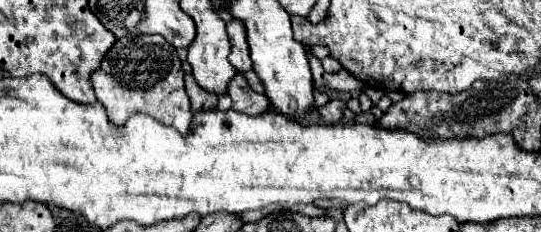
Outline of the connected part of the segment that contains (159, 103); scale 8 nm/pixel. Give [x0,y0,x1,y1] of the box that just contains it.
[91,34,191,136]

